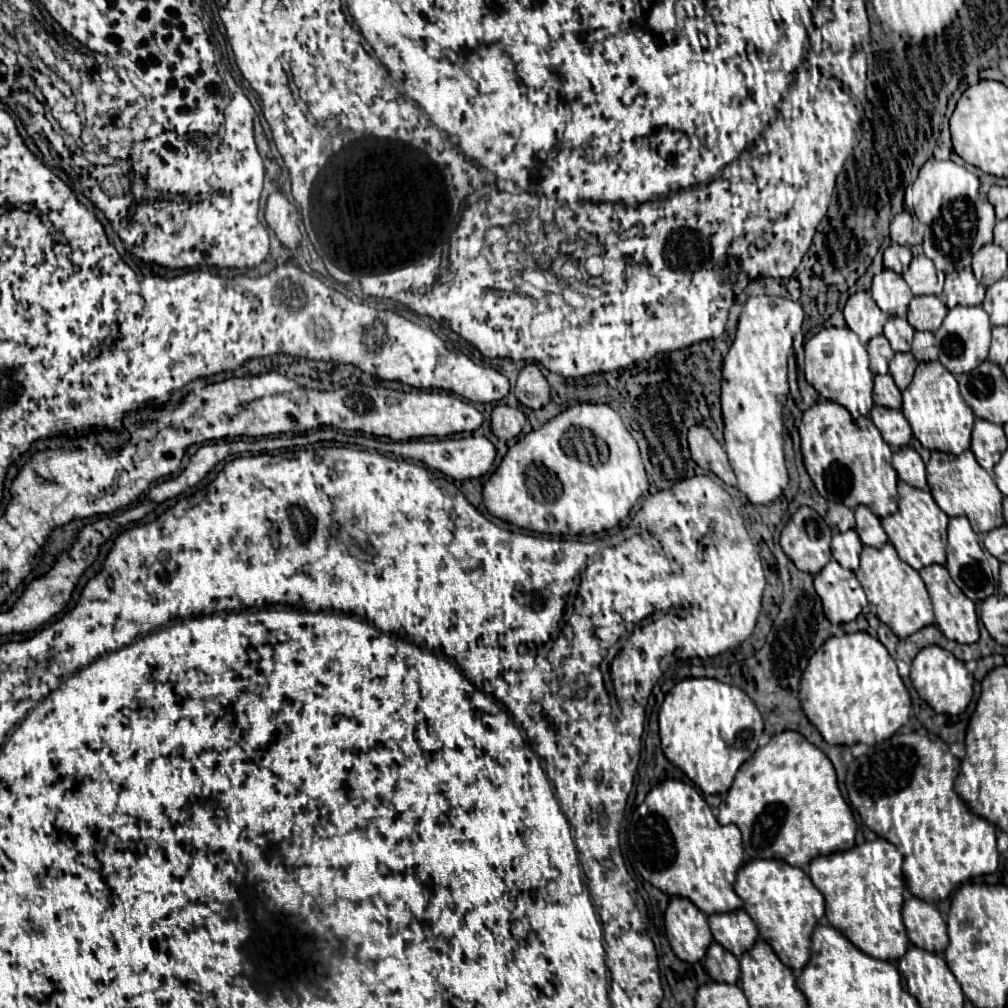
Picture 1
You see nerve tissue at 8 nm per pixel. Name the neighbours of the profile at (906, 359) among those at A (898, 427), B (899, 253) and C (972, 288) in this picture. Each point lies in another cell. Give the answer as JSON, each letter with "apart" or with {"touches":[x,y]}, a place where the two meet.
{"A":"apart","B":"apart","C":"apart"}

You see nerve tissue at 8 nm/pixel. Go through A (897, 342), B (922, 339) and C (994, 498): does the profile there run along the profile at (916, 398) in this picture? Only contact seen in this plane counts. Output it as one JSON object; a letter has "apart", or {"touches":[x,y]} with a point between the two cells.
{"A":"apart","B":{"touches":[927,361]},"C":{"touches":[950,453]}}

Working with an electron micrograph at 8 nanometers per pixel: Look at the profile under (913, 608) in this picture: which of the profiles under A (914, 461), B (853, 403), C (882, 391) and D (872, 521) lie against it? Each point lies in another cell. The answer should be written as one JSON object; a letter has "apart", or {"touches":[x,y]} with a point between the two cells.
{"A":"apart","B":"apart","C":"apart","D":{"touches":[875,547]}}

